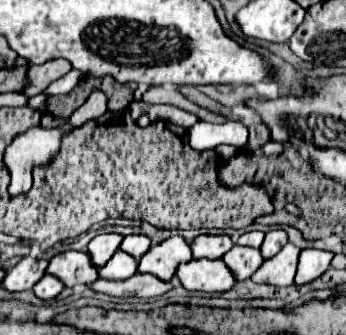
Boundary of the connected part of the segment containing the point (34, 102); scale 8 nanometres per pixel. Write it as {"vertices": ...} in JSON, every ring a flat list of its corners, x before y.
{"vertices":[[42,93,42,95,34,95,34,97,29,98,28,107,34,109,34,111,38,111,38,113,46,113,46,107,48,107,46,99,48,99,48,97,50,97,50,95,46,95,46,93]]}

